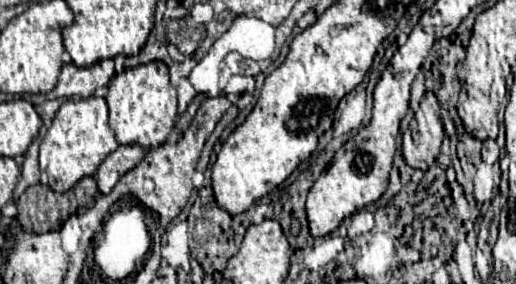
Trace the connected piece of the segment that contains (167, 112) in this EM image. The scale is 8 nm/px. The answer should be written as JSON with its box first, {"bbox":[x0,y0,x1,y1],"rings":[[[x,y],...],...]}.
{"bbox":[108,61,178,151],"rings":[[[162,61],[138,65],[134,69],[122,71],[116,75],[108,89],[108,109],[110,109],[110,127],[120,145],[140,145],[144,151],[156,149],[166,143],[168,135],[174,131],[174,123],[178,119],[178,103],[176,103],[176,89],[168,81],[168,71]]]}

